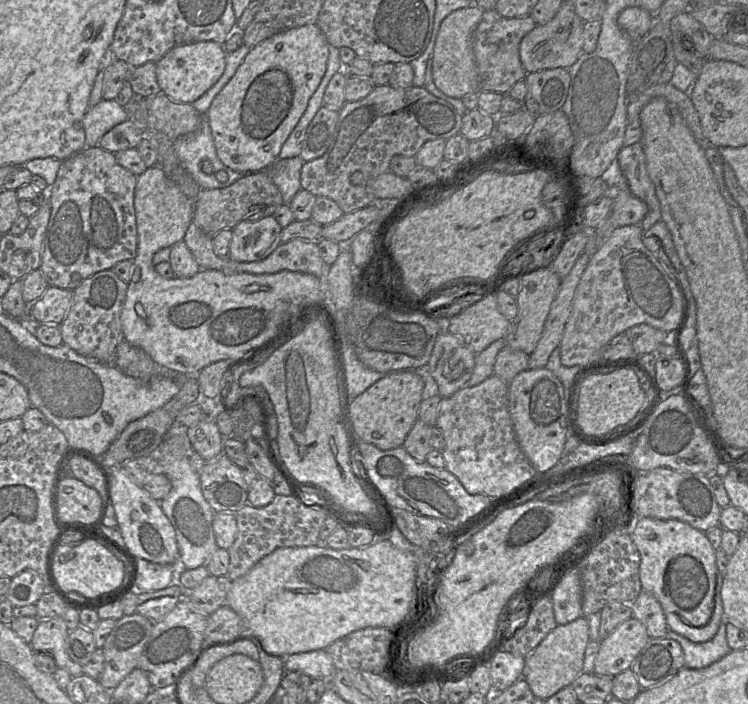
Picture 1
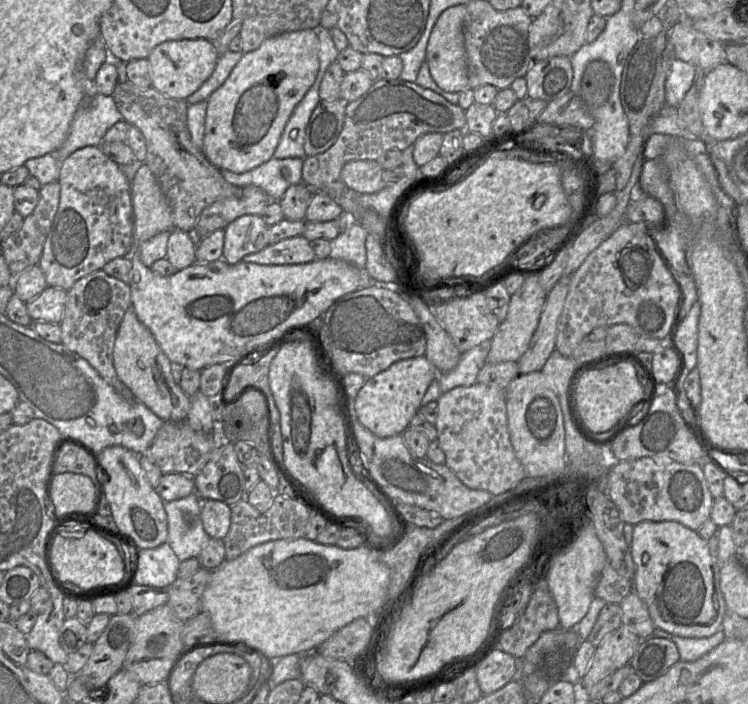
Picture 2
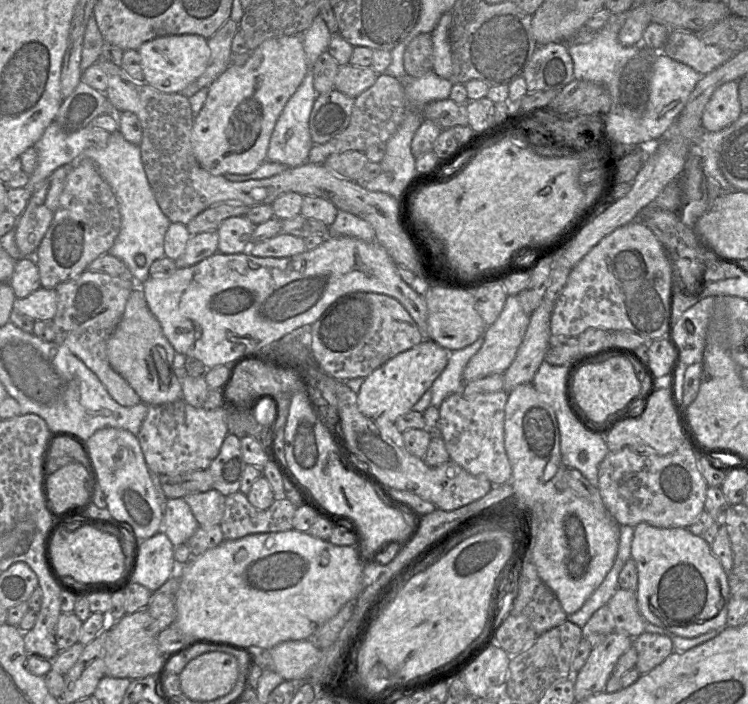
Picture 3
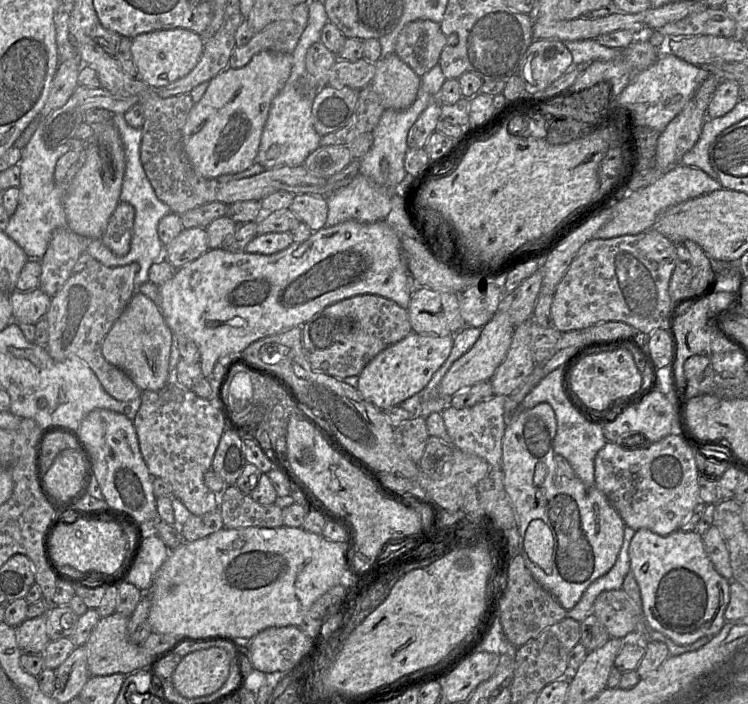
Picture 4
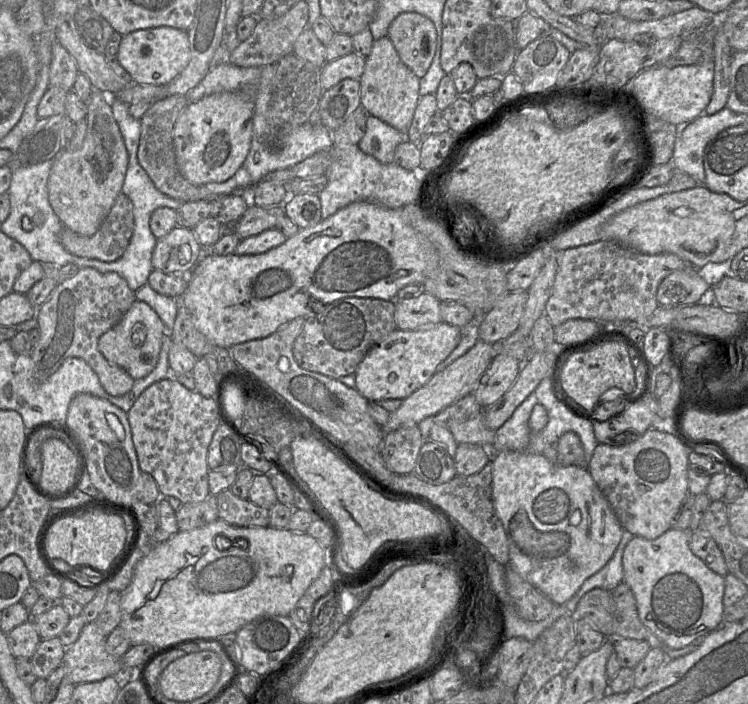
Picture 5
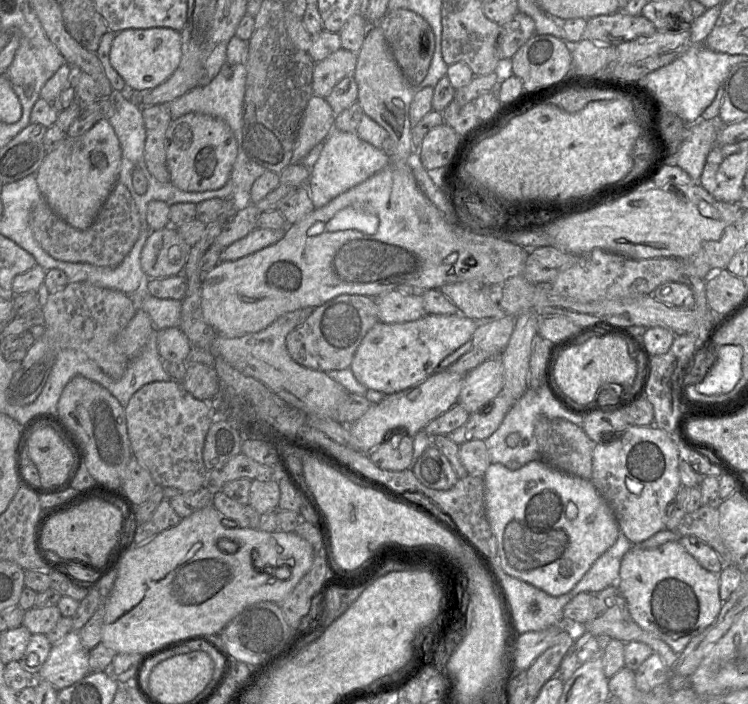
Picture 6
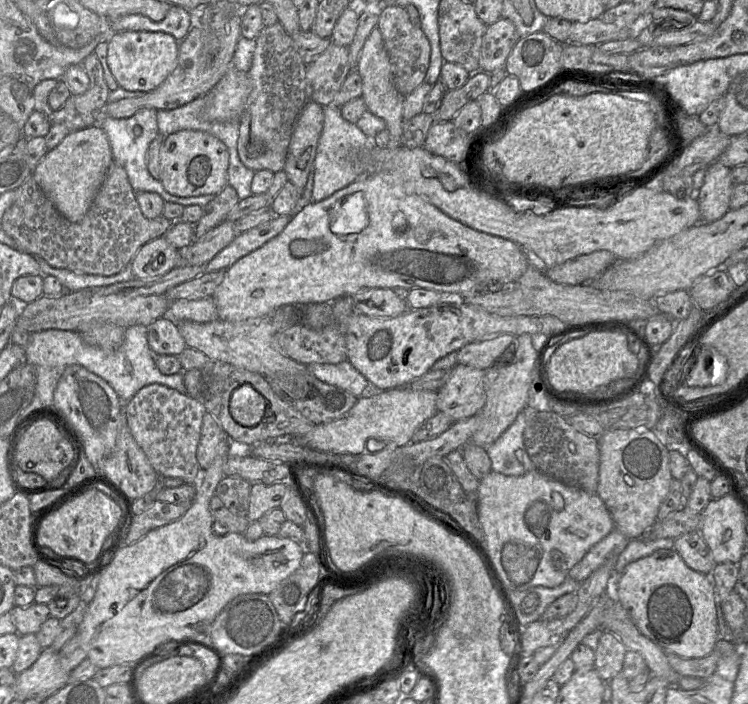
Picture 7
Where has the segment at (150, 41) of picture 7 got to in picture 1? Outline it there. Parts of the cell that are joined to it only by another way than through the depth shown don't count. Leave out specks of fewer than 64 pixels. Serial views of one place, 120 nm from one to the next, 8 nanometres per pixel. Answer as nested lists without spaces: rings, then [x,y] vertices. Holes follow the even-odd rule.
[[[214,41],[175,46],[156,62],[157,81],[162,93],[176,102],[192,104],[222,76],[226,66],[223,44]]]

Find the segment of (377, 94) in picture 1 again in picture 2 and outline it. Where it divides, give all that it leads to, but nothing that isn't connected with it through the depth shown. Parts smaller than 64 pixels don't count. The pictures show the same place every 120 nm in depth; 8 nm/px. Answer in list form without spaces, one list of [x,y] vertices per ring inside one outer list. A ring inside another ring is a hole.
[[[377,79],[369,90],[346,105],[343,128],[335,143],[325,152],[303,159],[302,183],[312,191],[334,189],[342,192],[347,186],[341,179],[343,166],[352,160],[376,160],[383,152],[397,148],[403,151],[427,133],[446,134],[466,129],[465,111],[444,97],[415,82],[401,79]]]

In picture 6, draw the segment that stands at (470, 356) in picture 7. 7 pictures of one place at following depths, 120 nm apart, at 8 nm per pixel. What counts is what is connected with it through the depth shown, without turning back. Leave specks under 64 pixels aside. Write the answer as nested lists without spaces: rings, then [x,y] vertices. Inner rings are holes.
[[[514,317],[499,319],[473,319],[477,328],[472,336],[472,349],[479,349],[487,354],[489,358],[502,353],[508,345],[514,329]]]

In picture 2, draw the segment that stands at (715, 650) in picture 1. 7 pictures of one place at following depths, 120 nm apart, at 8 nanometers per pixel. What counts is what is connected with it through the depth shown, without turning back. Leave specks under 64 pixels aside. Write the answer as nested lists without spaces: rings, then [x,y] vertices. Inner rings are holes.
[[[655,628],[651,637],[659,637],[672,641],[678,649],[680,660],[684,662],[693,662],[699,659],[725,640],[722,628],[712,636],[706,638],[684,638]]]

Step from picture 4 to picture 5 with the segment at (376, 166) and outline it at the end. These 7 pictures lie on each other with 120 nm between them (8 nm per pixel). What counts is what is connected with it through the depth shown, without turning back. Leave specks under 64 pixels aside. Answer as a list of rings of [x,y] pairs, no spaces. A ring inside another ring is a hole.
[[[368,115],[366,133],[358,146],[365,154],[373,156],[381,163],[389,164],[394,161],[395,148],[407,140],[405,133]]]

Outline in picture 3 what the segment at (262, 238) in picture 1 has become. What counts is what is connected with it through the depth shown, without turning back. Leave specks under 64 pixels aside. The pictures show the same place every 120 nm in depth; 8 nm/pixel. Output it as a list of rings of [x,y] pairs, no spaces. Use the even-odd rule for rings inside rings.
[[[245,215],[230,217],[217,228],[218,252],[223,254],[243,253],[252,244],[252,234],[256,225]]]

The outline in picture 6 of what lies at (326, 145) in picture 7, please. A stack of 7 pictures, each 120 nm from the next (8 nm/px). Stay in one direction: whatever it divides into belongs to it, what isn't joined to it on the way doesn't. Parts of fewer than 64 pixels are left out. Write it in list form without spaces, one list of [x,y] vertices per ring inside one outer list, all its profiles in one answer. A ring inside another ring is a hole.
[[[333,130],[311,168],[307,186],[314,209],[323,207],[338,195],[362,183],[389,163],[389,157],[379,148],[363,141],[357,133]]]

